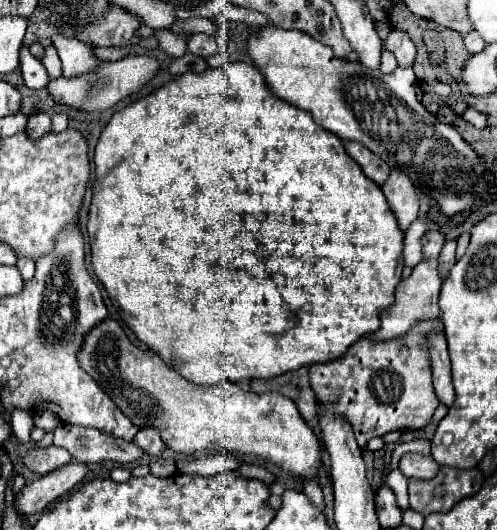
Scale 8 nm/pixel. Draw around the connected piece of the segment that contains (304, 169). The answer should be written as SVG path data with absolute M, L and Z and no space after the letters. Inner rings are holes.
M228 63L220 69L184 73L116 111L100 133L94 149L94 165L96 181L88 211L92 269L104 283L110 301L120 307L126 325L188 381L214 385L220 381L272 379L304 365L334 361L360 337L380 329L378 313L394 301L394 289L400 283L398 269L404 233L384 193L362 173L360 165L346 153L344 143L330 131L318 127L310 111L272 95L256 67L248 63Z

